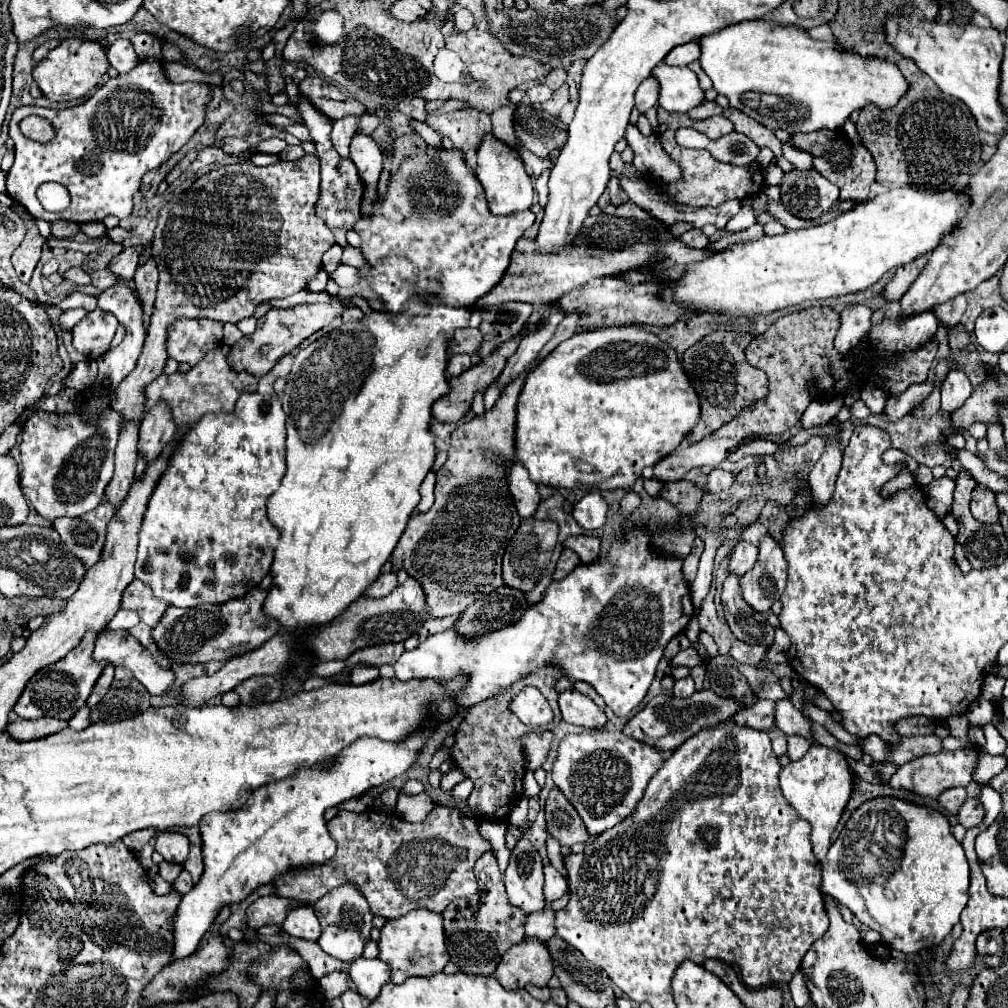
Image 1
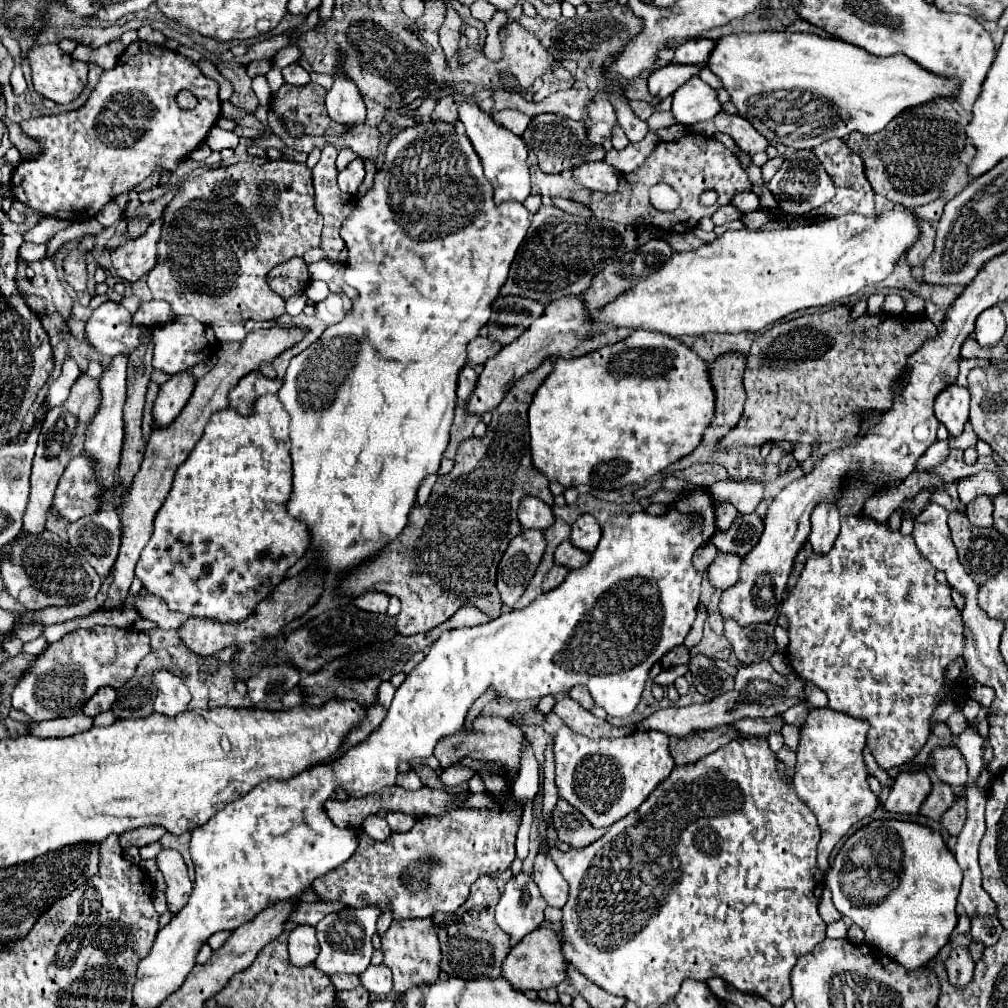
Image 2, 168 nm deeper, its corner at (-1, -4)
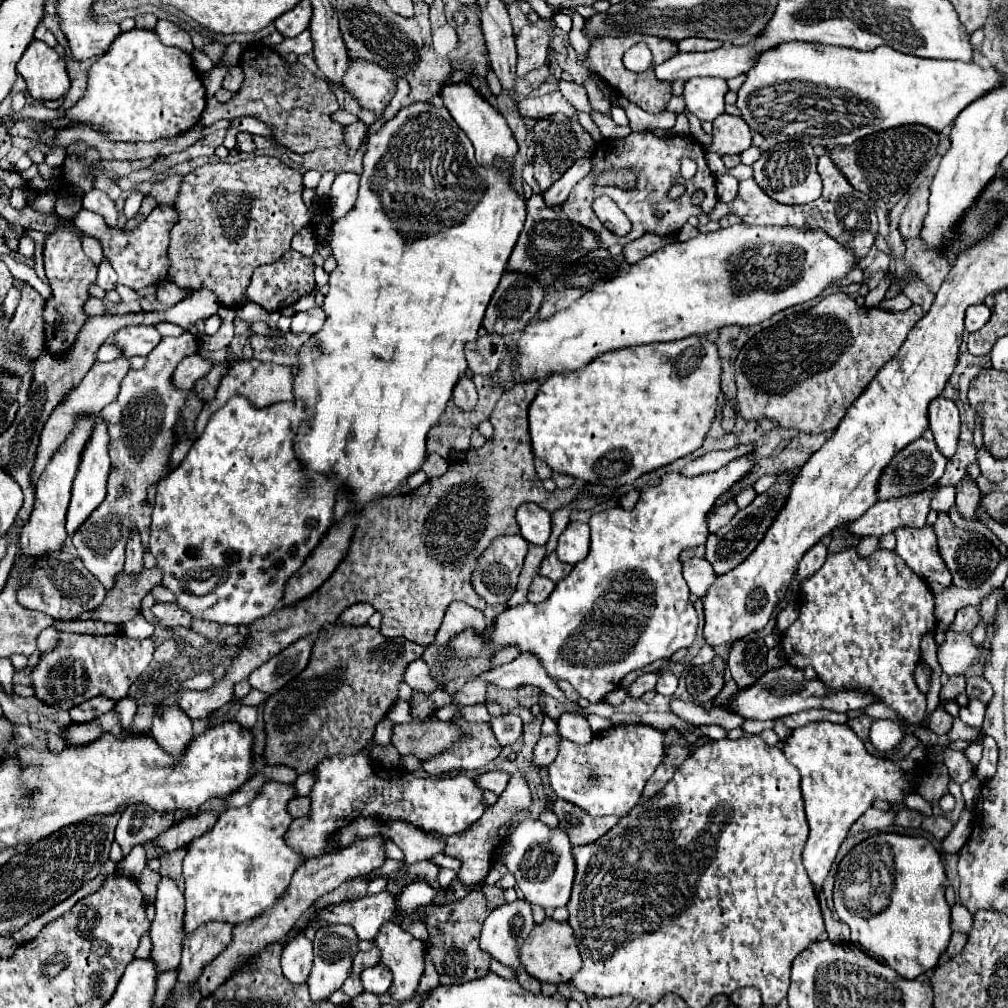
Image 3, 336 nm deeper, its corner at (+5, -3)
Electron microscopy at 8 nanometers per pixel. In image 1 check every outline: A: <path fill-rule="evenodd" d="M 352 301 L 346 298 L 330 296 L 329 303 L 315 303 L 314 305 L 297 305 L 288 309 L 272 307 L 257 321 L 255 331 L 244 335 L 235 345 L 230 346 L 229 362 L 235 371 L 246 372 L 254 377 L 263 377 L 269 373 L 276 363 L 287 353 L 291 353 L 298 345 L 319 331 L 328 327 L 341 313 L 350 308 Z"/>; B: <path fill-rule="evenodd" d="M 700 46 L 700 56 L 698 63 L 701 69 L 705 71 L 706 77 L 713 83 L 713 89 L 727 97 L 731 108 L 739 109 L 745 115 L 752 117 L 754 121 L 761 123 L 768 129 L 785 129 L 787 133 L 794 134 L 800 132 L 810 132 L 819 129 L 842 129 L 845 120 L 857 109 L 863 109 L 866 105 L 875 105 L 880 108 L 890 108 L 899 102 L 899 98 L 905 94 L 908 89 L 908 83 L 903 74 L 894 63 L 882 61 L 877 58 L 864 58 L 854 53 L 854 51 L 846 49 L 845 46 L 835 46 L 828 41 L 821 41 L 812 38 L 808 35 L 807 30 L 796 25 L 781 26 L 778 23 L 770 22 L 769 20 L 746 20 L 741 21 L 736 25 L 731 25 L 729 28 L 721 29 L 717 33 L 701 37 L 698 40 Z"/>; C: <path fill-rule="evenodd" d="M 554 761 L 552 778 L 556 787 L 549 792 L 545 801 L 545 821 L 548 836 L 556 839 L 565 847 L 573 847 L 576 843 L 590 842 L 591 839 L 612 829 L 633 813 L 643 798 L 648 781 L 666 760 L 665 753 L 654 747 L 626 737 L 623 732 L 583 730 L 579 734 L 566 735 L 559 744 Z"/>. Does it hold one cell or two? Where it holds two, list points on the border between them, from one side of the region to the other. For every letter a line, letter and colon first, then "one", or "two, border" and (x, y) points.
A: one
B: one
C: two, border (556, 785), (579, 815), (591, 838)

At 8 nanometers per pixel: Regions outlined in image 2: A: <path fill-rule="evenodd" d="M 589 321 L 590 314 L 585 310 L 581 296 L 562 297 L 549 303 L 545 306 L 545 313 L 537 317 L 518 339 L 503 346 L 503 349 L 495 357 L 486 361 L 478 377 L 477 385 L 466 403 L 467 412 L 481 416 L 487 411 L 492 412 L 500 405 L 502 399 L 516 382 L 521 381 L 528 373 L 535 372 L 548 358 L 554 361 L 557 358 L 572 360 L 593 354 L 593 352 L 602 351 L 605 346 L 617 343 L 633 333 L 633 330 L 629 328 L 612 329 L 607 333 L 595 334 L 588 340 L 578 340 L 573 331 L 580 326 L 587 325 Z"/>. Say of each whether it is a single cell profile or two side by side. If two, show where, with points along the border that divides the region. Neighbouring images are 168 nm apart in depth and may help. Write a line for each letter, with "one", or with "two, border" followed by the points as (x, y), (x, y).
A: one

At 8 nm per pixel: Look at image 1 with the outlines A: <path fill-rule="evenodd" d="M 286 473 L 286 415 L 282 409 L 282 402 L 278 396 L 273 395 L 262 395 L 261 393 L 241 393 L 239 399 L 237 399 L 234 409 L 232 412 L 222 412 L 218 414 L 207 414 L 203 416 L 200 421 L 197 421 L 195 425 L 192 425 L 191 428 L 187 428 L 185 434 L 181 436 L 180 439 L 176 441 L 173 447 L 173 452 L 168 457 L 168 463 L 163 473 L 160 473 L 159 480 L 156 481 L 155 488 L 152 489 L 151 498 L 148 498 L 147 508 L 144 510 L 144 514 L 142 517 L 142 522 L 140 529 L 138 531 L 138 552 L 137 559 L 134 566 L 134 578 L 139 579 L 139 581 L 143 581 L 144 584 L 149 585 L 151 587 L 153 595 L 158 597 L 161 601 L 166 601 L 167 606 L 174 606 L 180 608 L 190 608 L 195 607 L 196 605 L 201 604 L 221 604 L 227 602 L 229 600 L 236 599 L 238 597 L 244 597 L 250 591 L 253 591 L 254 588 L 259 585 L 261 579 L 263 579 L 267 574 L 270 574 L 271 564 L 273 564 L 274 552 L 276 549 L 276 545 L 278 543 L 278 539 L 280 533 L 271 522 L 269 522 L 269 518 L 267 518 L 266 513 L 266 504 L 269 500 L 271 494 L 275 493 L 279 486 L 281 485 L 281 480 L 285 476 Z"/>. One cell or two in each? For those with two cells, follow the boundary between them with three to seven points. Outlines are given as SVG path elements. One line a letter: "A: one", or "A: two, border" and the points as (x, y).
A: one

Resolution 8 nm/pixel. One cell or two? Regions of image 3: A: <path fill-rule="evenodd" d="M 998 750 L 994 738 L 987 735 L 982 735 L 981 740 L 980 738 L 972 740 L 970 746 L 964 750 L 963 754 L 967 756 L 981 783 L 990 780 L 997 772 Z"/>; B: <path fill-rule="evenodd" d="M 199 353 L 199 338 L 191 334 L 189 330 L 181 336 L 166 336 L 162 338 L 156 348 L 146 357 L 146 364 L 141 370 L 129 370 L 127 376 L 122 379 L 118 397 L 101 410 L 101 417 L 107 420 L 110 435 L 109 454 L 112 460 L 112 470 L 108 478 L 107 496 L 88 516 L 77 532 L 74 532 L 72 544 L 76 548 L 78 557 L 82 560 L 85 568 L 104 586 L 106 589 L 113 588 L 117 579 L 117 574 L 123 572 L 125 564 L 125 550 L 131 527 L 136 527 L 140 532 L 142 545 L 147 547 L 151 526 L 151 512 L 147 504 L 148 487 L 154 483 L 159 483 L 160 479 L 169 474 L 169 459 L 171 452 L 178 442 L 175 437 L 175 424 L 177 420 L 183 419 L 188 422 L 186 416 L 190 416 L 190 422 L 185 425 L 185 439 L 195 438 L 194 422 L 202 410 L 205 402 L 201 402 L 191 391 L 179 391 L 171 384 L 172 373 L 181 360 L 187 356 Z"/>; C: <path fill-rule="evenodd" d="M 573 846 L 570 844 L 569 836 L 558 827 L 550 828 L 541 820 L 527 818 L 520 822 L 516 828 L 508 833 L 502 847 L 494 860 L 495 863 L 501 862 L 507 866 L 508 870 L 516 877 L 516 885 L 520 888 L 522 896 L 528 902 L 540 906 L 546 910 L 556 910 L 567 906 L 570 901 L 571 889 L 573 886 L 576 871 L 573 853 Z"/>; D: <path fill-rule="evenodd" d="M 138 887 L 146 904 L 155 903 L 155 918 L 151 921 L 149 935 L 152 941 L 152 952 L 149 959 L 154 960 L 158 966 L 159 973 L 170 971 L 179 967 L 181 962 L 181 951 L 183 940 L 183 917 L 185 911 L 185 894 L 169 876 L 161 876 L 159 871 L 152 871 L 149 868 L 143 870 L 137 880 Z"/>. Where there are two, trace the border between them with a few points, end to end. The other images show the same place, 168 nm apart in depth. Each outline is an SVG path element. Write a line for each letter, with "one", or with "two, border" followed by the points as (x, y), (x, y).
A: two, border (981, 739), (982, 754), (974, 770)
B: one
C: one
D: two, border (161, 876), (156, 886), (155, 902)

